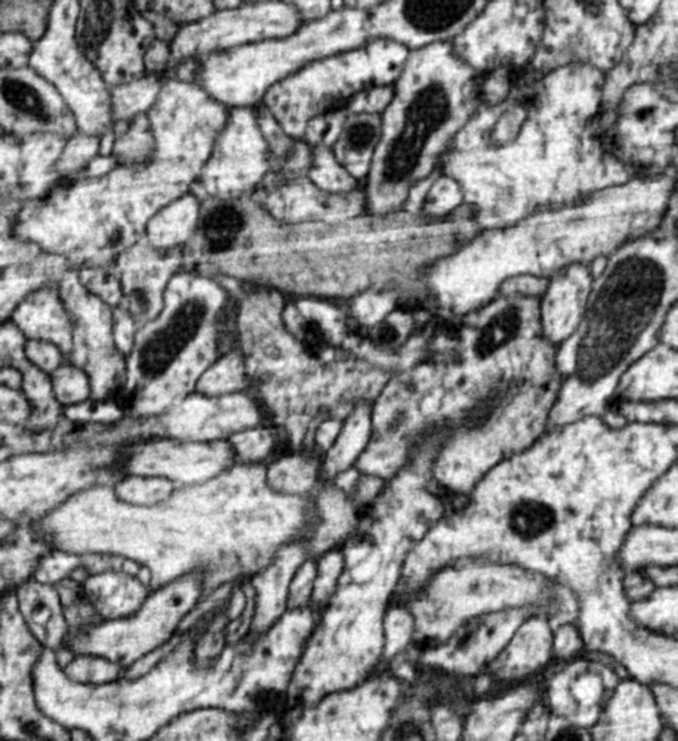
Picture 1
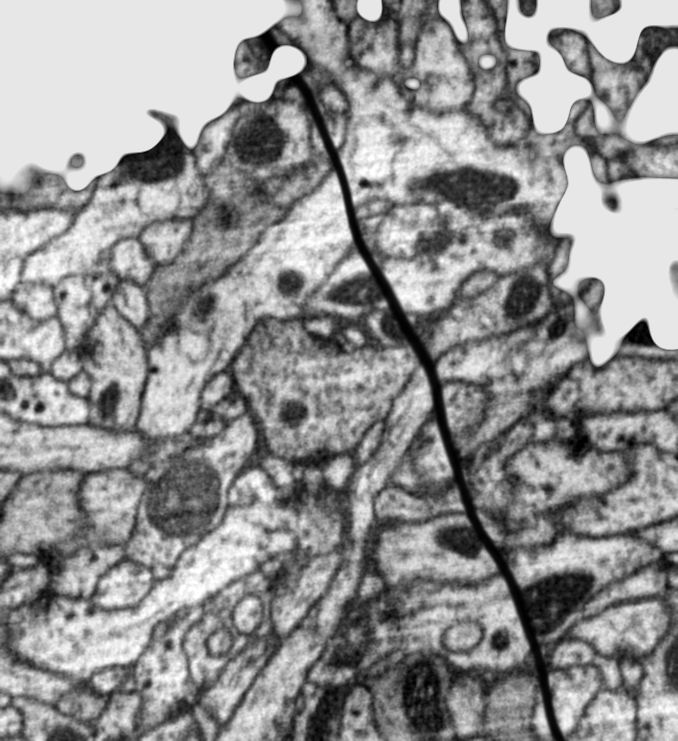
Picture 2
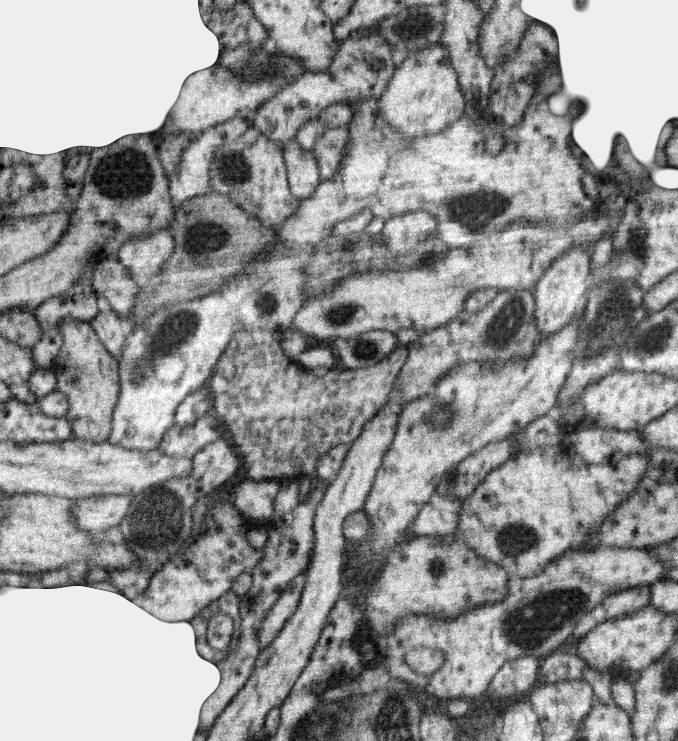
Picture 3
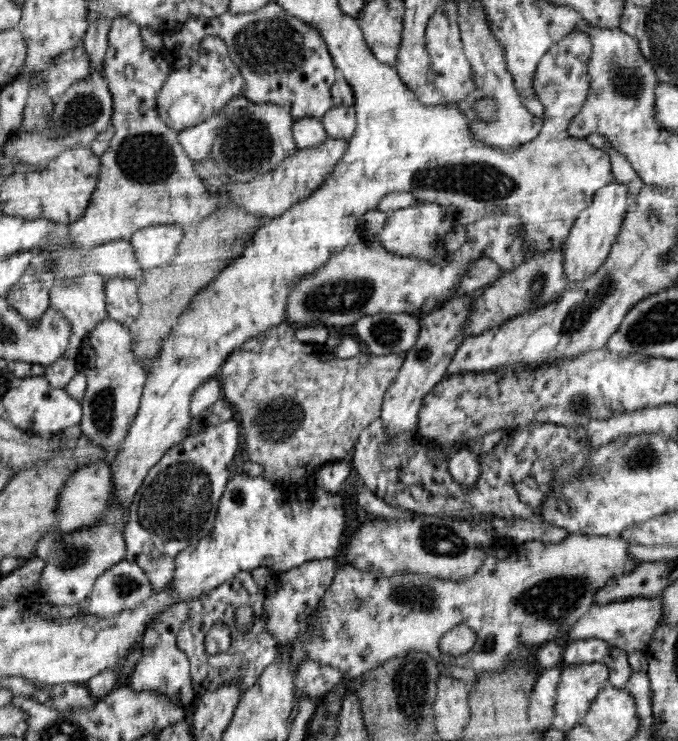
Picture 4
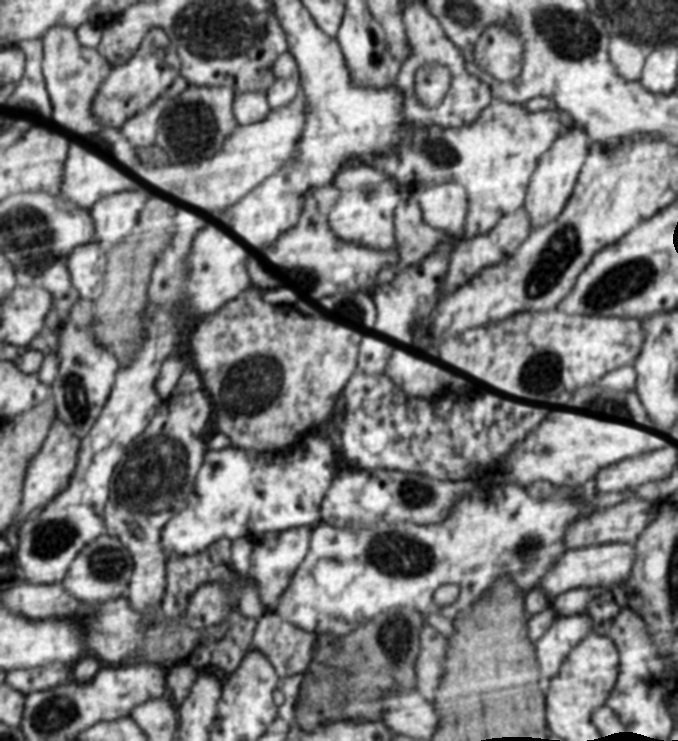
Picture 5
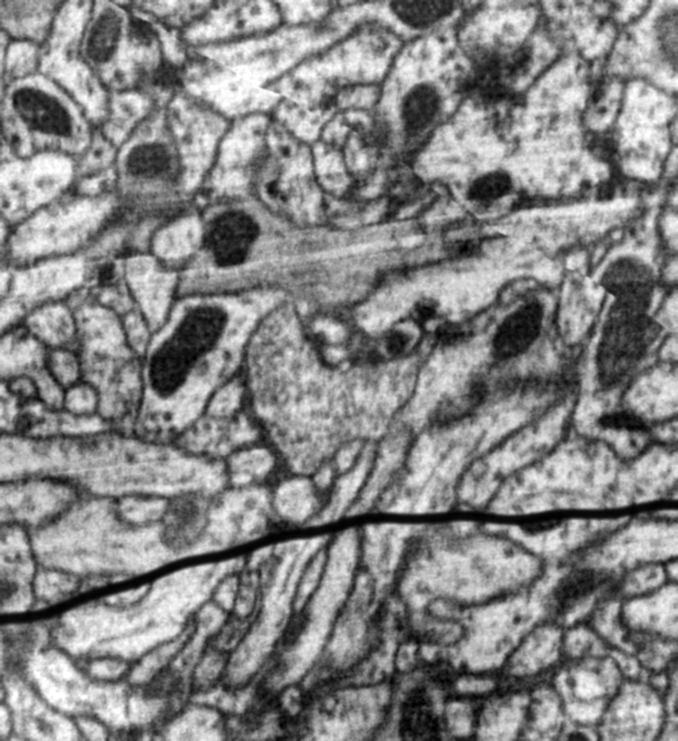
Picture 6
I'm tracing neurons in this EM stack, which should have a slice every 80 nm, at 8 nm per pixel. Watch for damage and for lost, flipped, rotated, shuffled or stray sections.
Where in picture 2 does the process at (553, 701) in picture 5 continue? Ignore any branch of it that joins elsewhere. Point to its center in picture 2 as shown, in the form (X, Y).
(609, 730)

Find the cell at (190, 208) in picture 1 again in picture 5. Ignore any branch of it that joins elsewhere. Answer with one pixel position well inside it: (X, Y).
(116, 217)

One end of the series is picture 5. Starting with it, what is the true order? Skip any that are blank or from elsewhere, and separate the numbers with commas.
5, 4, 2, 3, 6, 1

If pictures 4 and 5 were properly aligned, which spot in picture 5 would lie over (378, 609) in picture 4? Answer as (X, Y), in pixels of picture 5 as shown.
(361, 570)

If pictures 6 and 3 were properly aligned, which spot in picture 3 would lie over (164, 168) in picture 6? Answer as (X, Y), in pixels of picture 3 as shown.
(137, 177)

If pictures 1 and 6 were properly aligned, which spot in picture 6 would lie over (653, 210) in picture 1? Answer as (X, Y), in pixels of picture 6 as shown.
(644, 208)

